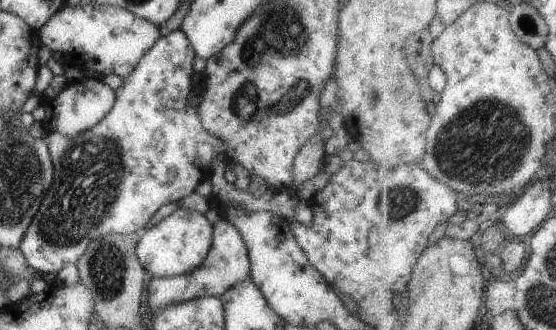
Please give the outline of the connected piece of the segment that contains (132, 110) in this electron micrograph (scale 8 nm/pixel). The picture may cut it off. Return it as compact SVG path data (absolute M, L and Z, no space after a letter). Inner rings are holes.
M178 28L165 35L160 35L154 44L140 57L138 64L127 74L127 77L122 80L122 84L114 91L115 101L112 108L103 116L94 126L91 126L85 131L79 132L72 138L66 138L54 131L46 133L45 141L48 147L49 157L52 161L53 175L52 182L48 190L44 193L34 216L30 219L24 234L18 243L17 249L24 255L27 265L35 271L42 274L56 274L64 265L72 264L78 260L78 257L85 251L89 242L100 238L102 235L112 233L119 235L127 235L130 233L141 233L144 231L145 224L150 220L151 216L162 205L176 202L187 194L194 191L195 186L204 181L210 175L210 161L218 154L225 154L225 142L210 134L201 123L198 107L191 107L187 103L189 95L190 79L192 73L192 59L195 57L195 52L191 47L186 35Z

